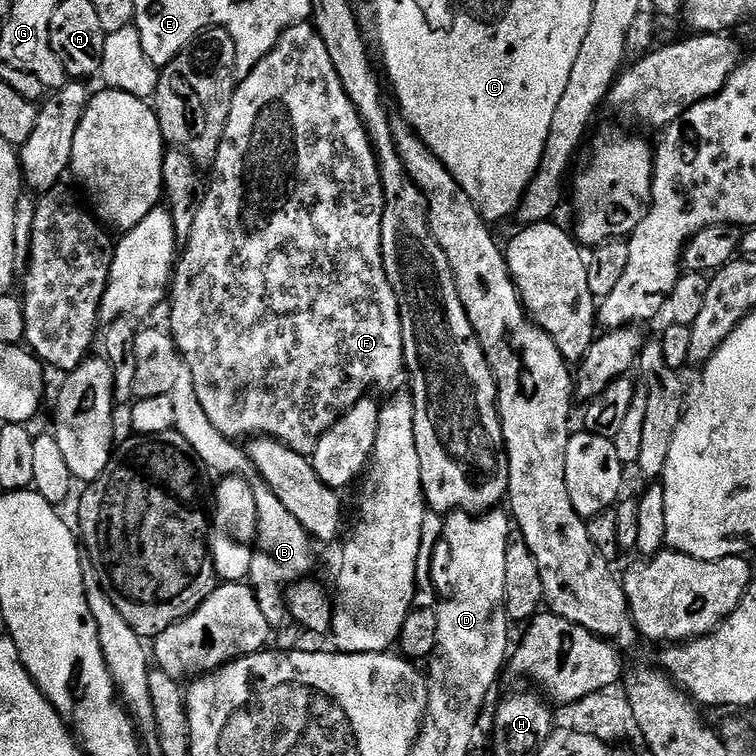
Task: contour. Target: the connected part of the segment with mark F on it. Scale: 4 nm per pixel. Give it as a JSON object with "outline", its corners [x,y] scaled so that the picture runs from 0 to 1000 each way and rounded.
{"outline":[[[411,30],[381,36],[362,66],[357,66],[357,71],[352,71],[352,77],[347,77],[347,82],[341,82],[341,87],[336,87],[336,93],[313,110],[302,165],[280,225],[280,238],[278,233],[254,308],[246,316],[249,329],[245,333],[242,329],[225,382],[226,443],[251,492],[254,487],[254,516],[259,528],[282,563],[299,581],[316,583],[317,577],[361,577],[374,587],[382,587],[390,598],[410,601],[421,590],[426,574],[446,561],[472,532],[483,528],[491,513],[522,515],[529,508],[529,496],[537,492],[529,401],[516,378],[505,341],[508,258],[497,197],[468,135],[452,114],[447,93],[437,77],[437,66],[431,66],[431,56],[426,56]]]}

